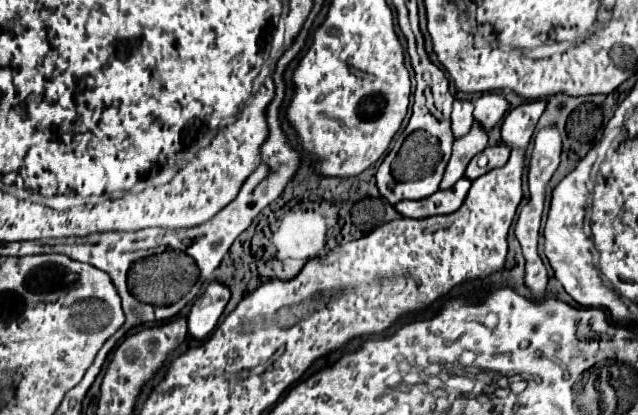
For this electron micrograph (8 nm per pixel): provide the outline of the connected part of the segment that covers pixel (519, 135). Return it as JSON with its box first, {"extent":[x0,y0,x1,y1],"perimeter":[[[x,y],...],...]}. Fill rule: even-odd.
{"extent":[502,100,544,150],"perimeter":[[[532,100],[524,102],[518,108],[510,110],[502,122],[502,142],[514,150],[514,148],[526,148],[534,130],[536,122],[544,112],[544,100]]]}

